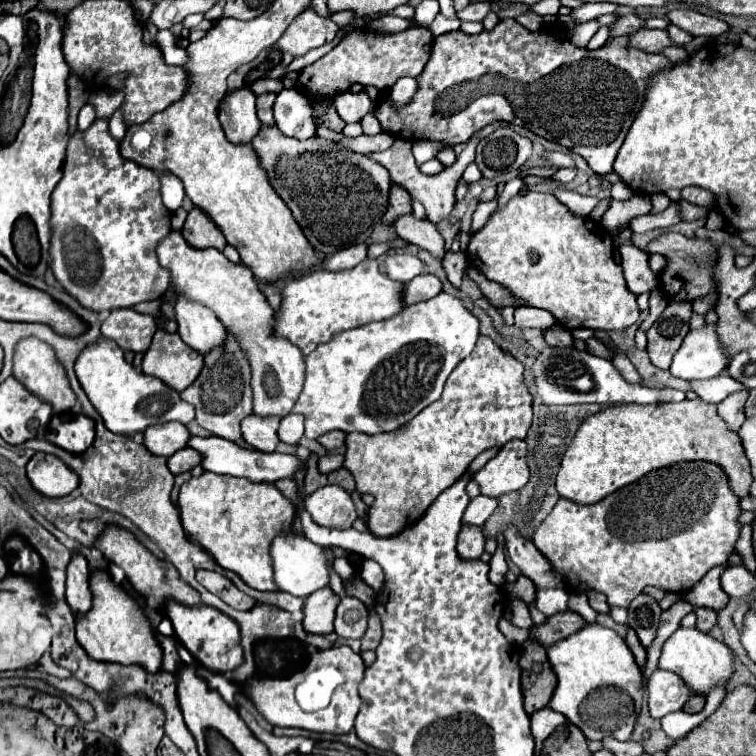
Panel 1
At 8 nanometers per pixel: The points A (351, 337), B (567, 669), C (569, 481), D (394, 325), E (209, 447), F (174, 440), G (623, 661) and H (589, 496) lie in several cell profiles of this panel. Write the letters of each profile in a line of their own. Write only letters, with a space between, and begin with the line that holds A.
A D
B G
C H
E
F

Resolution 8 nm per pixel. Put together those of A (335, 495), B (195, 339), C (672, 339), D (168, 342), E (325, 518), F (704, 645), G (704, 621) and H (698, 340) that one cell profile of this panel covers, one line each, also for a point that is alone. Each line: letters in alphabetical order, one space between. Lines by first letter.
A E
B
C
D
F
G
H

